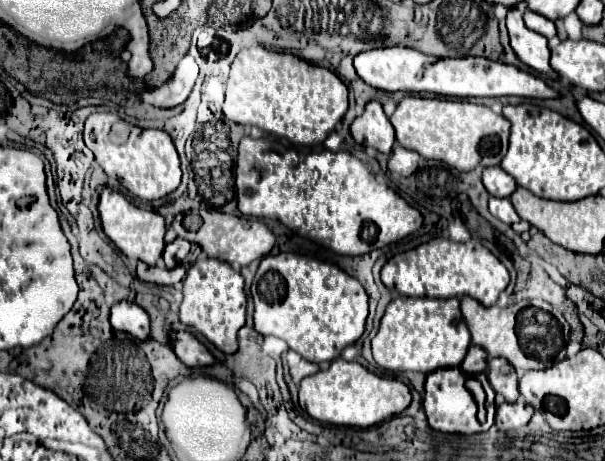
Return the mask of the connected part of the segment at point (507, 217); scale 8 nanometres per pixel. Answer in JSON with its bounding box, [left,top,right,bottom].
[489,198,521,224]

